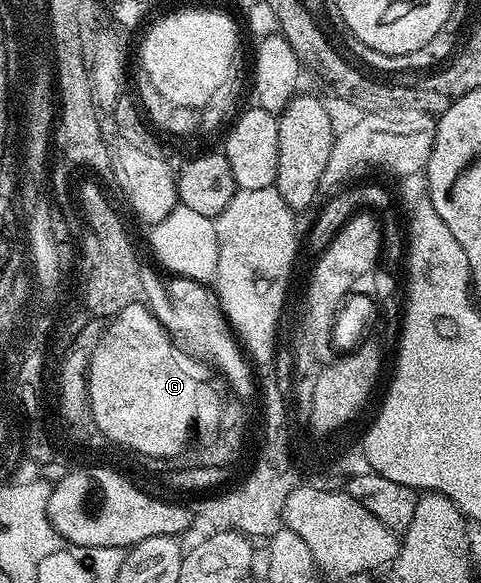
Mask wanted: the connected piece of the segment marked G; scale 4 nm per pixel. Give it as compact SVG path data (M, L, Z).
M146 304L125 306L110 318L109 324L111 326L98 338L97 349L87 367L87 403L92 421L111 443L124 445L137 455L174 453L183 444L192 414L201 412L199 397L204 389L195 381L195 373L187 368L187 361L179 357L180 346Z

